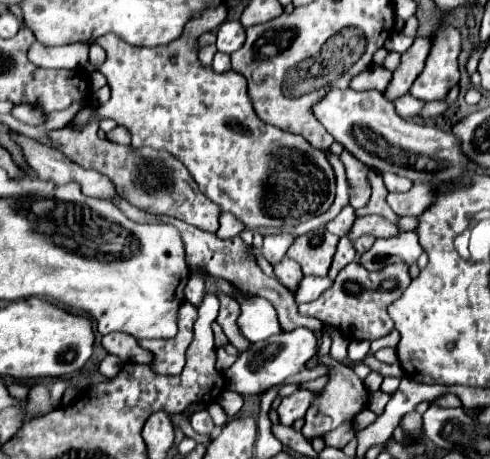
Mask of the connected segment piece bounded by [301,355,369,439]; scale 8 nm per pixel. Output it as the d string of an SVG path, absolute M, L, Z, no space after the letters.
M329 355L321 359L321 363L329 365L329 375L331 381L325 385L325 389L321 391L321 399L317 399L317 403L313 403L313 407L309 407L307 415L305 415L305 425L301 429L301 433L307 439L313 437L321 437L327 431L337 429L343 423L353 423L353 419L367 407L369 403L369 391L365 387L365 383L353 373L353 369L339 365L337 361L333 361Z

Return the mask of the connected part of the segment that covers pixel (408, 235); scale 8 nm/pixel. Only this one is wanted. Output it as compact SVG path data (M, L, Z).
M405 231L395 237L377 239L373 243L373 247L365 255L361 255L359 261L361 261L361 265L365 265L365 269L379 271L379 269L387 267L389 263L413 265L413 263L417 263L421 253L423 253L423 247L419 245L417 233Z

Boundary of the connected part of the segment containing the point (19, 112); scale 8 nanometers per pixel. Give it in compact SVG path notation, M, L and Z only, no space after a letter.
M15 105L13 107L13 117L23 121L23 123L29 123L29 125L39 125L41 123L41 109L35 109L35 107L29 107L29 105Z

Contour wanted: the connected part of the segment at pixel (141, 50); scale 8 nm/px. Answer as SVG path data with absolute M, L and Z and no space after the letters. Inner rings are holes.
M223 3L221 7L217 7L217 9L213 9L213 11L209 11L209 13L205 13L205 15L201 15L201 17L197 17L197 19L191 19L189 23L187 23L187 27L185 27L185 31L183 31L183 35L181 35L181 39L177 39L177 41L173 41L173 43L169 43L169 45L161 45L161 47L153 47L153 49L147 49L147 47L133 47L133 45L127 45L127 43L123 43L121 39L117 39L117 35L104 35L99 37L98 39L90 40L89 43L98 43L101 45L106 51L107 61L99 67L99 71L107 77L107 81L109 81L109 87L111 87L111 99L109 99L106 103L99 106L99 108L83 108L80 110L73 121L69 123L69 125L73 125L73 123L77 123L77 127L83 127L83 125L87 125L89 123L89 119L97 119L97 121L103 121L103 119L113 119L113 121L117 121L117 125L125 125L131 133L133 133L133 147L137 149L137 147L151 147L151 149L157 149L157 151L167 151L167 153L171 153L173 157L177 157L181 163L185 163L185 167L189 169L189 173L193 175L193 179L197 181L197 185L199 185L199 189L203 191L203 195L207 195L213 203L217 203L219 207L221 207L221 211L229 211L229 213L233 213L237 219L241 219L243 223L245 223L245 227L247 229L259 229L259 227L281 227L281 225L299 225L299 223L303 223L303 221L307 221L309 217L315 217L315 215L321 215L321 213L325 213L331 205L333 205L333 199L335 199L335 173L333 173L333 167L329 165L329 161L325 159L325 153L323 151L319 151L319 149L315 149L315 147L311 147L311 143L307 141L307 139L303 139L301 135L293 135L293 133L287 133L287 131L281 131L281 129L277 129L277 127L273 127L273 125L267 125L267 123L263 123L259 117L257 117L257 113L255 113L255 109L253 109L253 103L251 103L251 99L249 99L249 93L247 93L247 79L241 75L241 73L235 73L235 71L227 71L227 73L215 73L211 67L205 67L205 65L201 65L199 63L199 59L197 59L197 51L195 51L195 45L197 45L197 37L199 35L203 35L203 33L207 33L207 31L211 31L211 29L215 29L215 27L219 27L223 21L225 21L225 17L227 17L227 5Z

